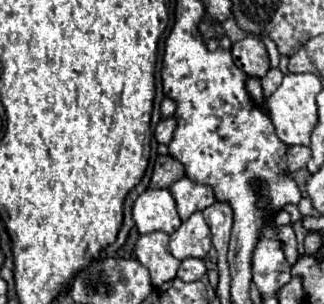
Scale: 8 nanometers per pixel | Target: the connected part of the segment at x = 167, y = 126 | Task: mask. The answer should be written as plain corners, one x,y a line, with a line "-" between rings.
173,117
163,119
163,121
159,121
159,125
155,127
155,139
157,139
159,143
165,143
165,145
167,145
167,143
171,141
173,131
175,131
175,119
173,119

